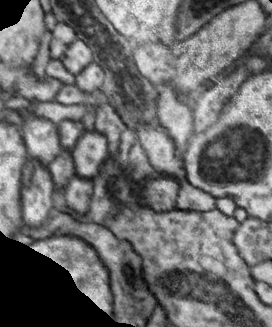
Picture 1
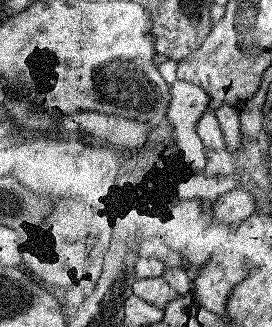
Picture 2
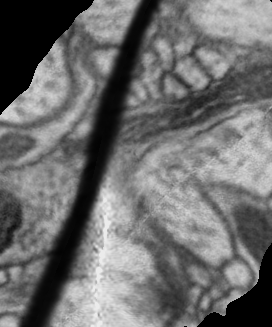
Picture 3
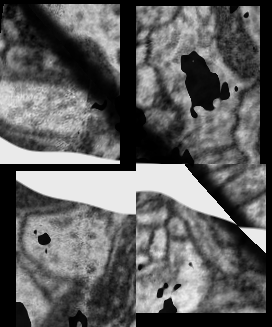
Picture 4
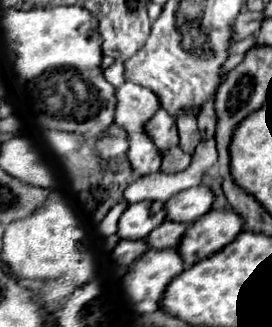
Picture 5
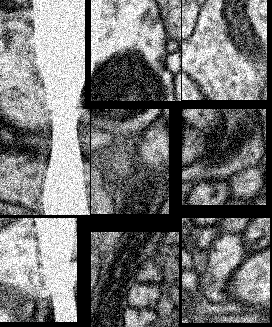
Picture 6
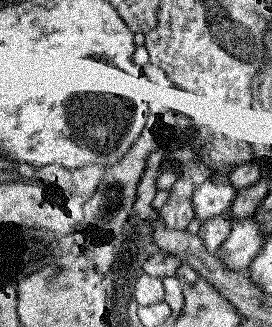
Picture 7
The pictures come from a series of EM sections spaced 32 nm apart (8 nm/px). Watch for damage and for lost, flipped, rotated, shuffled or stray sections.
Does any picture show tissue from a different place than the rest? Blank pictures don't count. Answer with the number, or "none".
none

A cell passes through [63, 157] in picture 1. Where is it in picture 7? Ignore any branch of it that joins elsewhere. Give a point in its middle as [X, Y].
[246, 202]

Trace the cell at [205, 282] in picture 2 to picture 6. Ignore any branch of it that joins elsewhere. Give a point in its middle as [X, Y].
[226, 253]

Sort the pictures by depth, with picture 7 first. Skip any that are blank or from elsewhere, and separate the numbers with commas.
7, 4, 1, 6, 3, 5, 2

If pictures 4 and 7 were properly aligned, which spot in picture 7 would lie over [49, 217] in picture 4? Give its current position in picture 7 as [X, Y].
[39, 274]

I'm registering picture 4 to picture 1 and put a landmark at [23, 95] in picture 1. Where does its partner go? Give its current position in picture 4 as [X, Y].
[198, 264]

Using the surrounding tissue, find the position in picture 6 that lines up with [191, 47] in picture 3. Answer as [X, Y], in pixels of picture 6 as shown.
[160, 316]

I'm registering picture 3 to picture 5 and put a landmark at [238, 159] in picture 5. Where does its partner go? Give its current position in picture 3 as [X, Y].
[57, 105]

